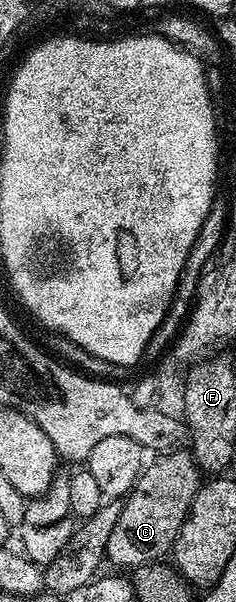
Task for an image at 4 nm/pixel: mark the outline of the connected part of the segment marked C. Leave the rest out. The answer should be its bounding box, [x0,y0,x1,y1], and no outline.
[105,449,203,569]

